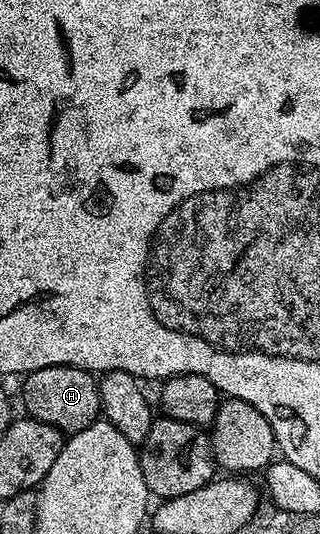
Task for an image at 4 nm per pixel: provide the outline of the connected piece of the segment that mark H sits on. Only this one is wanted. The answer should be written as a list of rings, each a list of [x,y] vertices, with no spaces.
[[[70,365],[40,368],[24,376],[21,397],[24,412],[39,422],[55,426],[67,435],[85,430],[101,413],[101,396],[94,374]]]

